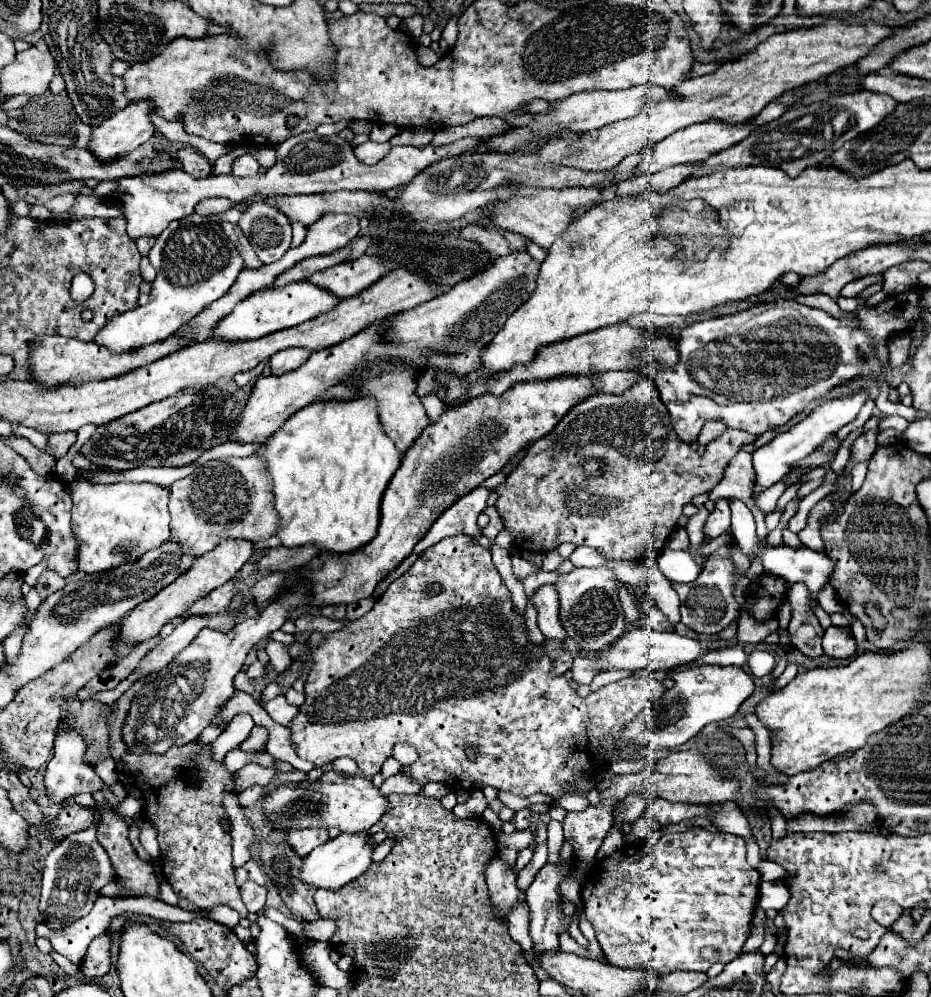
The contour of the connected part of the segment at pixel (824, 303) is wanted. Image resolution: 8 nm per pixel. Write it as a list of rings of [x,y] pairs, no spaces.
[[[815,293],[815,295],[799,295],[799,297],[795,297],[795,301],[803,301],[803,303],[811,305],[811,307],[819,307],[819,309],[827,311],[833,317],[849,317],[845,311],[839,309],[839,305],[831,297],[821,295],[821,293]]]

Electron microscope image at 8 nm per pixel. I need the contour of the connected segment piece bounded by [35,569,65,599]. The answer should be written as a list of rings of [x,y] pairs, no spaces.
[[[45,569],[45,571],[41,573],[41,577],[39,577],[39,581],[37,581],[37,585],[35,585],[35,587],[37,587],[39,595],[45,599],[49,593],[59,591],[63,585],[65,585],[65,581],[63,581],[55,571]]]

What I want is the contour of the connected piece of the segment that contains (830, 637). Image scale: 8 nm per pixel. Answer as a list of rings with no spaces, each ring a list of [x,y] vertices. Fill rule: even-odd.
[[[829,627],[823,635],[823,651],[833,659],[847,659],[855,653],[855,639],[837,627]]]

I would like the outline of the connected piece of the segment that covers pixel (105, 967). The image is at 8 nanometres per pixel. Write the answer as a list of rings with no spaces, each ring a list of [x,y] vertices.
[[[103,933],[95,941],[91,941],[83,961],[81,961],[81,971],[87,979],[99,979],[109,973],[111,965],[111,935]]]

